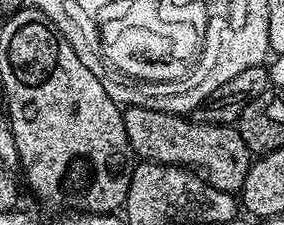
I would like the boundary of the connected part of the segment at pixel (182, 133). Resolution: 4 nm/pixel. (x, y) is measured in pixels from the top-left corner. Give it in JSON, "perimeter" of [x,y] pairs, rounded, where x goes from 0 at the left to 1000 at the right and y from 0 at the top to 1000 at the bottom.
{"perimeter":[[[507,476],[444,480],[433,493],[433,551],[440,556],[440,591],[461,631],[465,676],[493,711],[595,724],[683,751],[690,764],[711,769],[729,809],[746,813],[764,840],[817,858],[852,853],[863,787],[891,720],[891,693],[884,667],[863,644],[838,560],[792,547],[690,547],[673,520],[609,511],[595,493],[542,493]]]}

